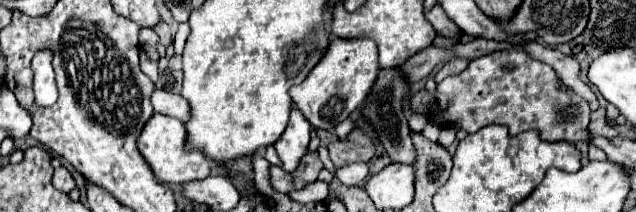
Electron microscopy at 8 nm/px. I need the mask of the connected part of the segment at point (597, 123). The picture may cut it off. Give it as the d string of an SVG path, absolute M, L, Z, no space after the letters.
M595 117L589 123L589 133L591 137L605 137L605 139L613 139L617 135L617 131L605 123L605 117Z

